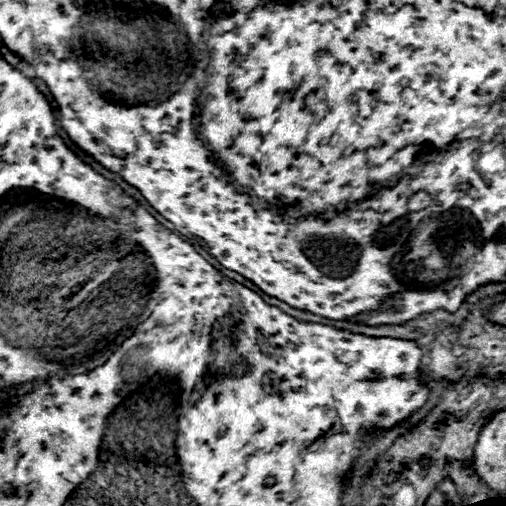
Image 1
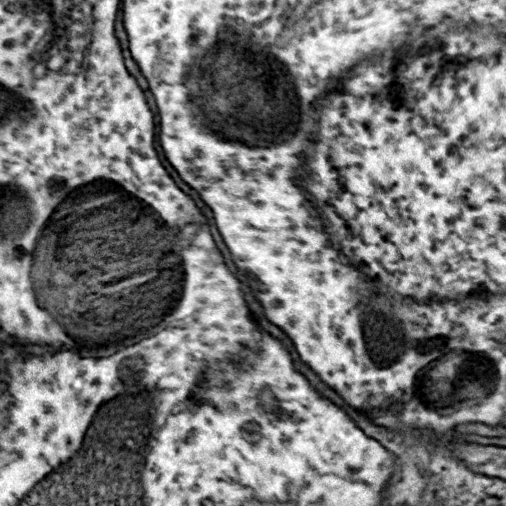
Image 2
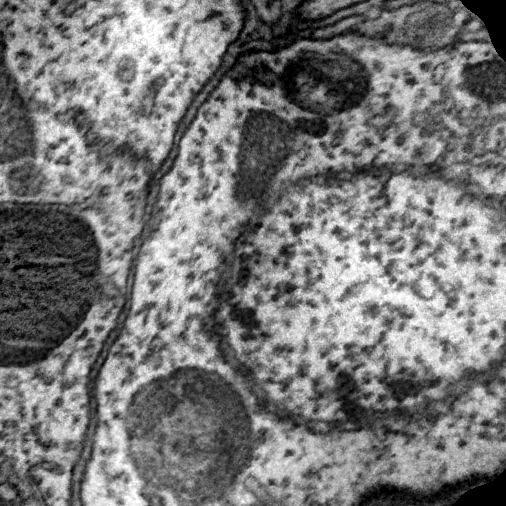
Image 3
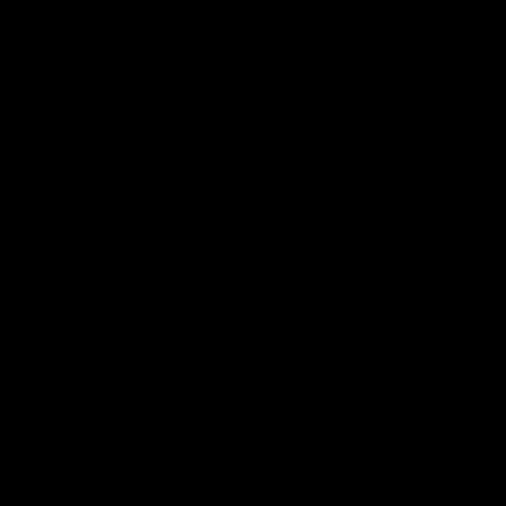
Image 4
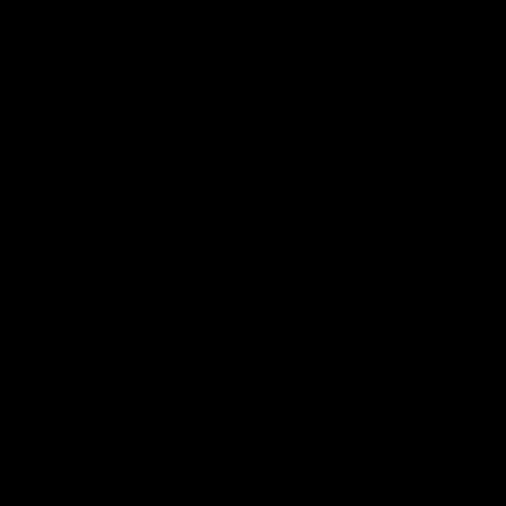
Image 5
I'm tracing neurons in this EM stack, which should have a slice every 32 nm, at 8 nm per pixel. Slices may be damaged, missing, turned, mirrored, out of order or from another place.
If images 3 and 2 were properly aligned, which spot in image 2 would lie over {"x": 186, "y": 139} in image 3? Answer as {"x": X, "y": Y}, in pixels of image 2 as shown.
{"x": 305, "y": 352}

